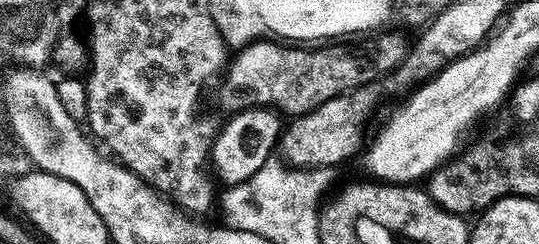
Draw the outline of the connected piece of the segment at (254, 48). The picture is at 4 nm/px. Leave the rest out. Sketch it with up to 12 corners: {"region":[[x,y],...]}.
{"region":[[398,34],[361,49],[245,45],[220,105],[292,119],[388,76]]}

